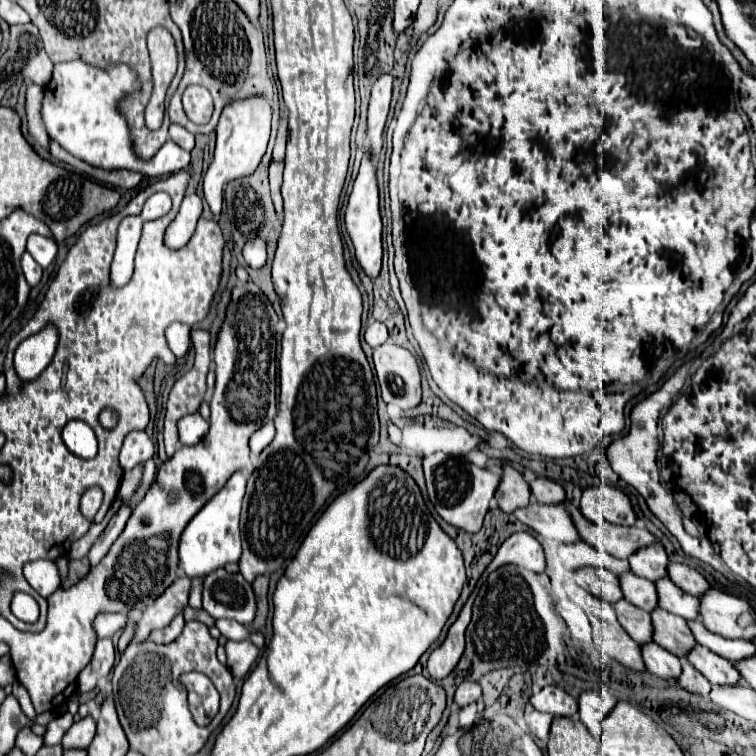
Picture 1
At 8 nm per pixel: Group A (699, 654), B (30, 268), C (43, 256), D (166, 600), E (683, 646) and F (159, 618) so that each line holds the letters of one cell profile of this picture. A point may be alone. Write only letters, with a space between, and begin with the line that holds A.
A
B
C
D F
E

